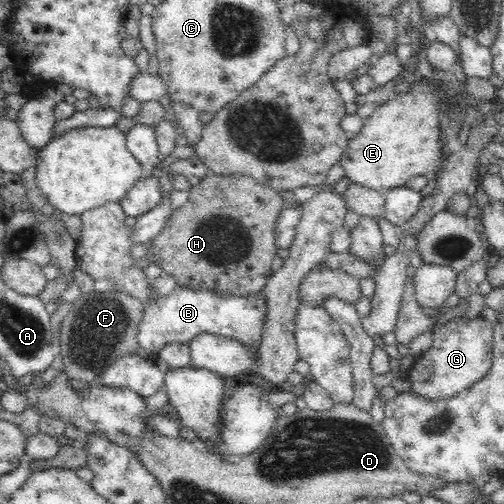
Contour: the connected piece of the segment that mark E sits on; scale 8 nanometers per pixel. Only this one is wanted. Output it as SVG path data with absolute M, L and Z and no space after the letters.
M422 79L415 81L412 86L406 93L397 93L394 100L388 100L380 106L376 105L375 111L363 119L361 130L350 136L346 150L339 160L350 182L383 192L386 189L405 185L414 176L422 175L427 179L432 179L440 170L444 162L443 158L446 157L443 156L443 146L446 145L446 140L441 138L442 122L436 115L435 106L447 108L444 91L435 89L434 84L425 83Z

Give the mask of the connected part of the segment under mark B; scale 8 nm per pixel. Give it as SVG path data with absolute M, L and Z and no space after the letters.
M176 286L166 296L158 297L150 306L146 307L144 318L139 325L137 342L139 347L152 355L159 353L166 344L189 344L194 336L207 333L238 340L242 345L259 353L266 320L267 301L263 290L254 293L254 296L223 296L222 293L216 293L214 290Z

